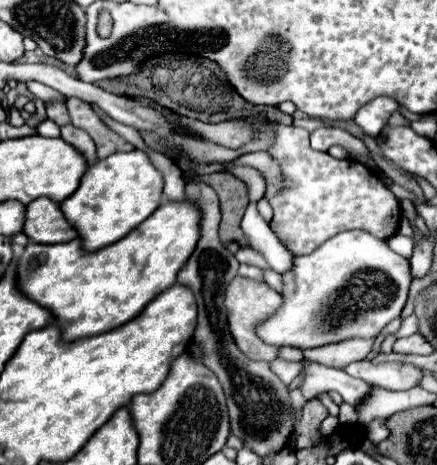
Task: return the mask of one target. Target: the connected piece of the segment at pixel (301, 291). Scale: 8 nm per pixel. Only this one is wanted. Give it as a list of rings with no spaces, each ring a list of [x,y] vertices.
[[[349,230],[333,236],[331,240],[321,244],[315,252],[295,258],[295,268],[283,274],[283,280],[285,280],[283,290],[285,302],[275,316],[265,320],[265,324],[257,328],[257,334],[261,334],[261,338],[267,344],[297,346],[305,350],[317,348],[321,344],[333,344],[337,340],[349,340],[349,336],[365,336],[365,338],[377,336],[393,318],[401,314],[409,296],[411,272],[409,260],[395,254],[385,240],[377,240],[373,234],[363,230]]]

